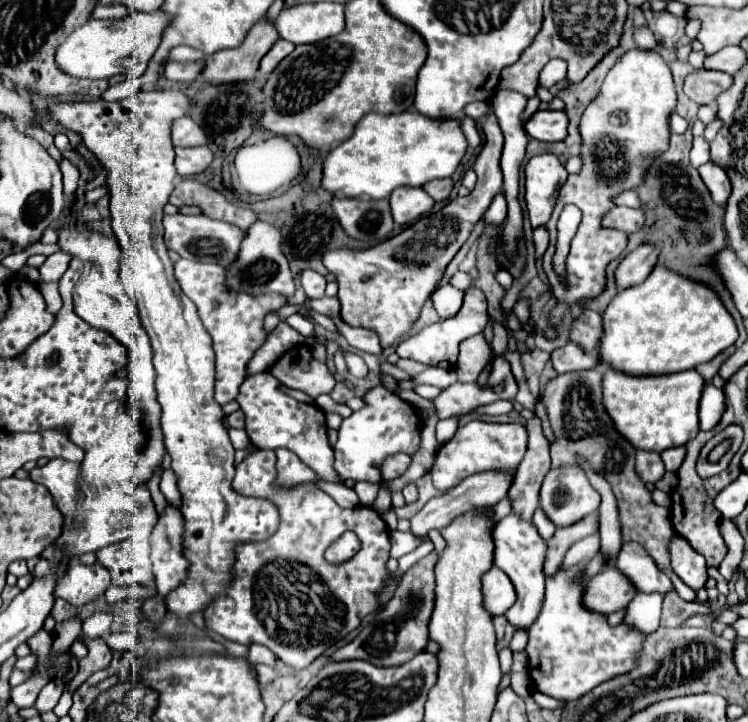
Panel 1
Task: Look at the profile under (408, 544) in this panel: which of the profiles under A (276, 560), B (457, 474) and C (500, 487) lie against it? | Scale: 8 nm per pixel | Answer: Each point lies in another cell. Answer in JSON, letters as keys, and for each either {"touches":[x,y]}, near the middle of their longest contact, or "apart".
{"A":{"touches":[390,544]},"B":"apart","C":{"touches":[416,533]}}

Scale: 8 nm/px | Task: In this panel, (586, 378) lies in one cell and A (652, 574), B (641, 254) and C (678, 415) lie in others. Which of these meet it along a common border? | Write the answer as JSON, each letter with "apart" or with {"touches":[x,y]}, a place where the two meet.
{"A":{"touches":[652,560]},"B":"apart","C":{"touches":[610,417]}}

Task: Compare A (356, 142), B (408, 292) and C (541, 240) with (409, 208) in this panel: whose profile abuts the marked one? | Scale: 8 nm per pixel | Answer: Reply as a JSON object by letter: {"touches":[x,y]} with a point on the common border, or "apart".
{"A":{"touches":[404,185]},"B":{"touches":[415,222]},"C":"apart"}

